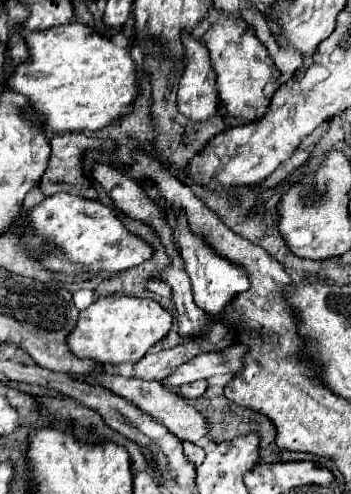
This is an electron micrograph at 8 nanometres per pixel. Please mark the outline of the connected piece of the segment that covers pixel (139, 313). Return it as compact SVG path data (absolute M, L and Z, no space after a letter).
M104 296L78 314L76 328L68 336L68 348L72 348L72 354L80 358L96 360L98 364L124 364L124 362L134 364L168 334L170 326L172 326L172 314L152 300L130 298L130 296Z

